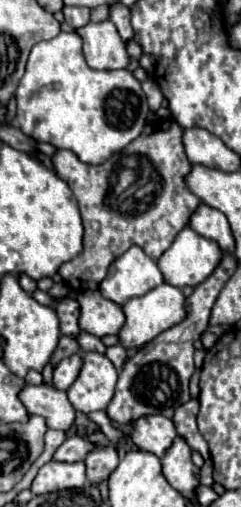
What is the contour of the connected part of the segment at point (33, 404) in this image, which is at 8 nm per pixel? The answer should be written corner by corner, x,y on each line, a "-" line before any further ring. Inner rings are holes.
26,385
20,393
20,401
30,415
46,419
48,429
68,431
74,425
76,409
66,397
66,391
48,385

